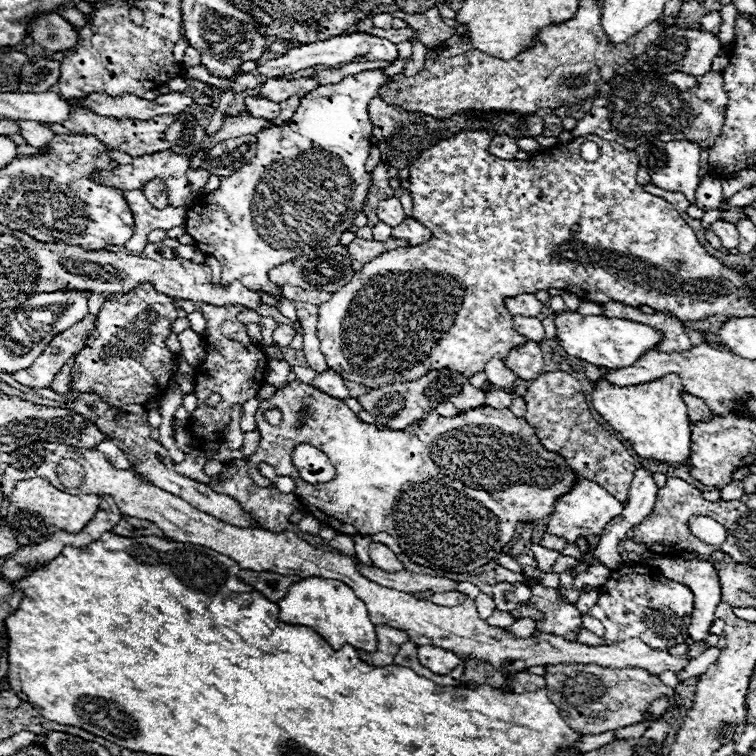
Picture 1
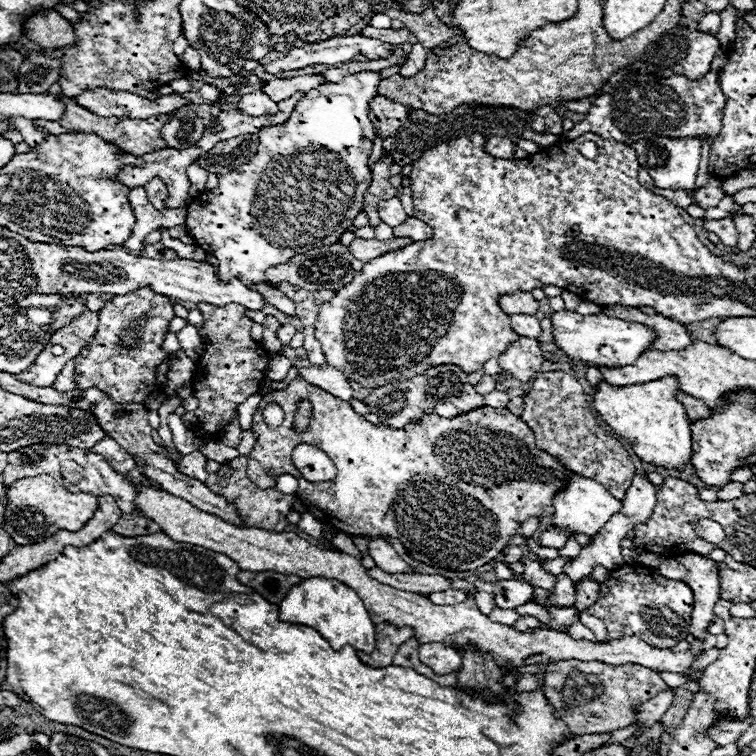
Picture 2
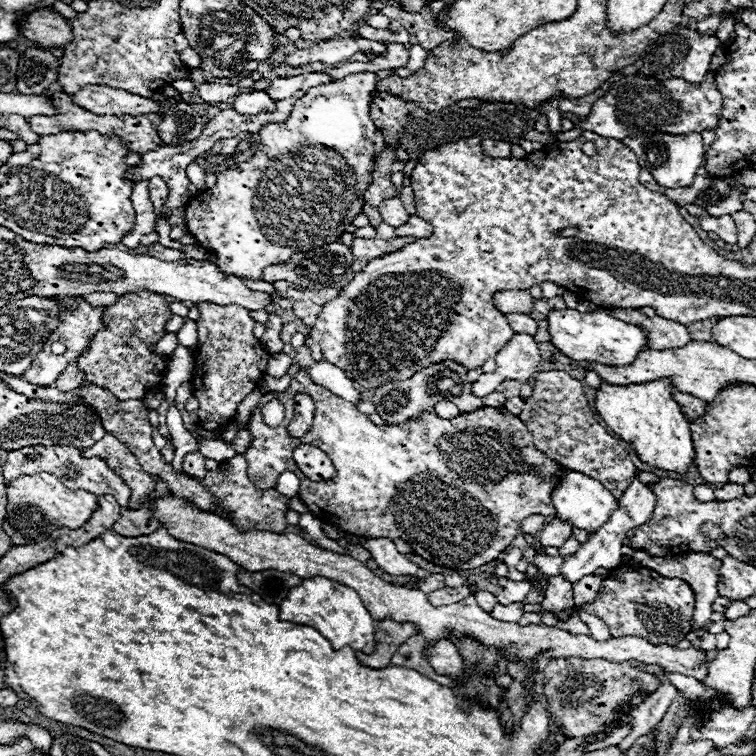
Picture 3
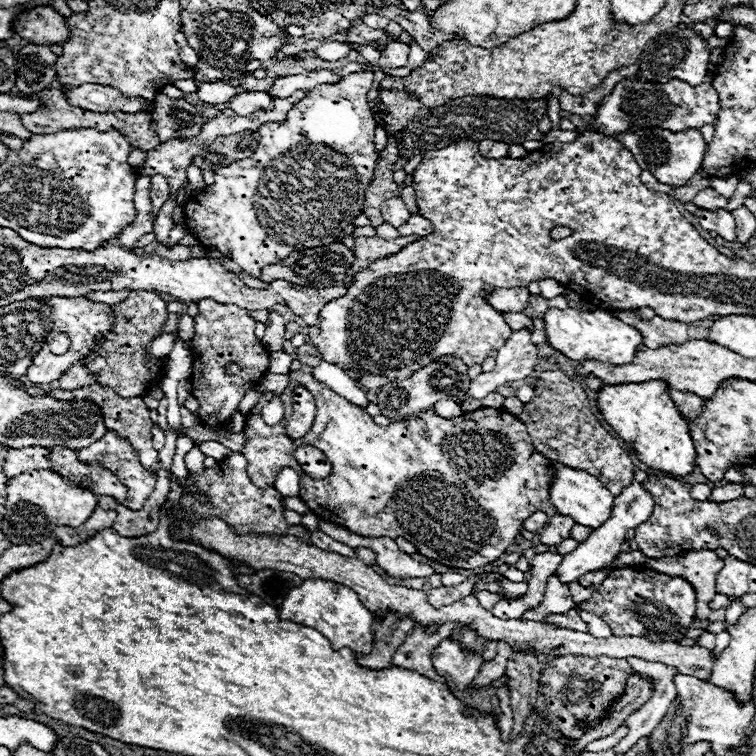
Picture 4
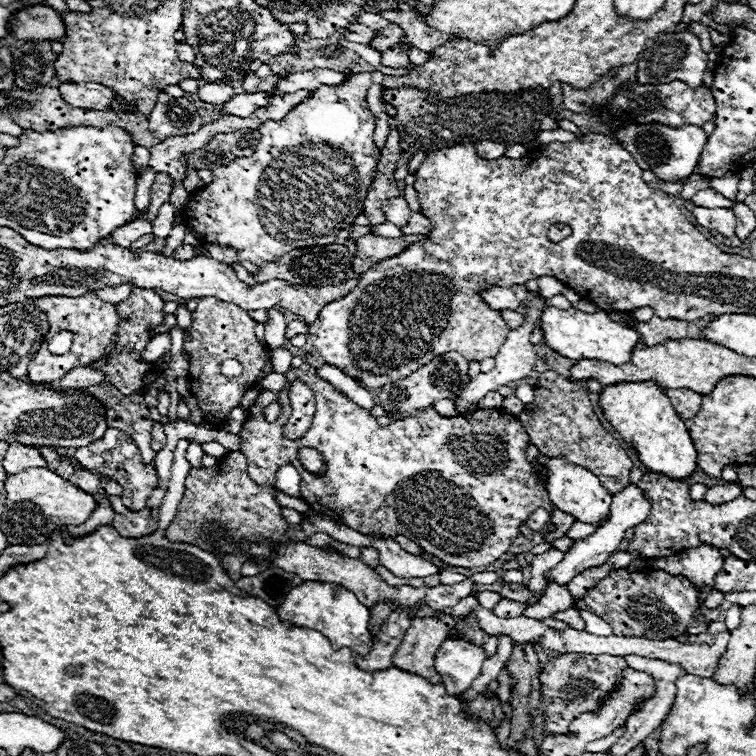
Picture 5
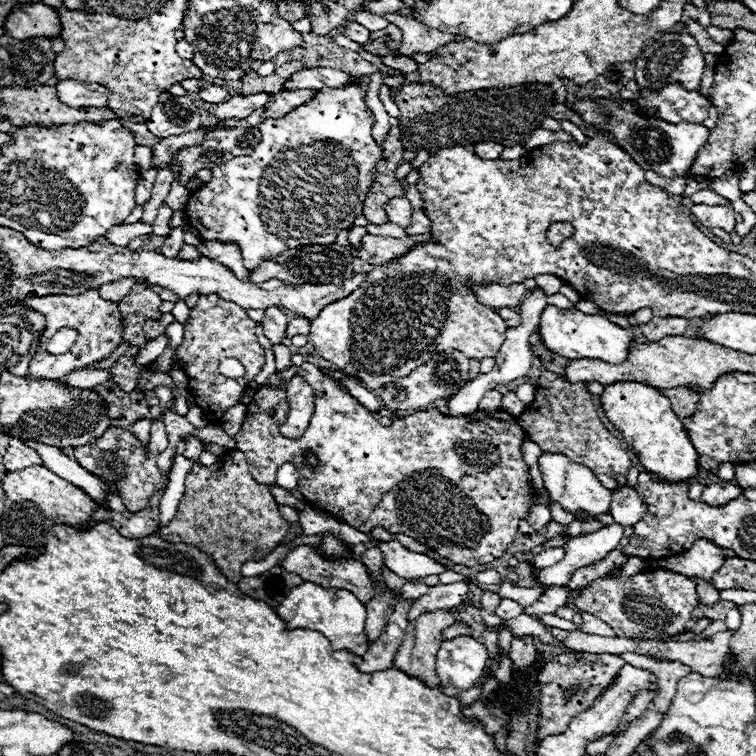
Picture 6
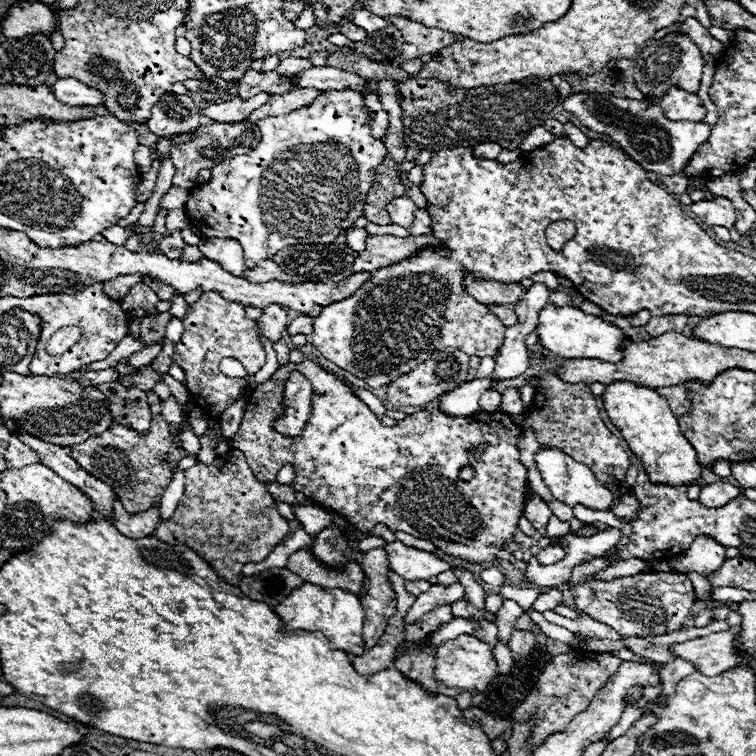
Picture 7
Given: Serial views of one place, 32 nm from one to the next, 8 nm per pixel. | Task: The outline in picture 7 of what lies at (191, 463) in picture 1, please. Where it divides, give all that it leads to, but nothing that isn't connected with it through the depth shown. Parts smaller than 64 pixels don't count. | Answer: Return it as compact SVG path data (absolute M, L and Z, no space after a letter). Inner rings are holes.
M188 426L184 432L182 432L182 448L188 452L188 454L198 454L198 438L192 434L192 428Z

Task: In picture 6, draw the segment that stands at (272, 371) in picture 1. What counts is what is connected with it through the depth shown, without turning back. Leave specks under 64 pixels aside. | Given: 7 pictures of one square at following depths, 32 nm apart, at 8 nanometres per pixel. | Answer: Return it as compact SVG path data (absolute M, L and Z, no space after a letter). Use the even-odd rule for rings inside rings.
M284 344L274 346L274 354L276 354L276 368L278 370L284 370L290 366L290 350Z

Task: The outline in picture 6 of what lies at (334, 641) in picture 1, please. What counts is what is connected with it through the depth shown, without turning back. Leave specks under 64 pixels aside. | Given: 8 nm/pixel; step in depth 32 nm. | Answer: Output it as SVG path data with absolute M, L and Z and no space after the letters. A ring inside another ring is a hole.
M304 582L302 586L296 586L284 602L276 608L276 614L286 622L288 630L294 628L308 628L322 632L332 648L344 648L356 656L366 654L368 640L364 636L364 624L366 624L366 608L364 604L348 590L342 588L324 588L314 582Z

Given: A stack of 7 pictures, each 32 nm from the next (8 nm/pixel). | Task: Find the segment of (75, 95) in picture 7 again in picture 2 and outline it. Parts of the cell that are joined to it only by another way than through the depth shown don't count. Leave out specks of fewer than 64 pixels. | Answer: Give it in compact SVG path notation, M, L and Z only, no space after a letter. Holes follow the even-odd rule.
M108 88L84 90L74 100L78 106L84 106L100 116L128 116L128 118L148 118L156 114L168 114L184 104L190 104L180 94L148 100L136 94L128 94L128 92L112 92Z

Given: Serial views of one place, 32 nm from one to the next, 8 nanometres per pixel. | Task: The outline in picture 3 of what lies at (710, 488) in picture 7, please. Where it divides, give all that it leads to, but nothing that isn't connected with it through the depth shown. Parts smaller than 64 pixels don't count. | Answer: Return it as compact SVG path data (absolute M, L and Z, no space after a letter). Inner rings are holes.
M724 484L722 488L716 488L714 490L714 498L716 500L732 500L732 498L738 498L738 496L744 496L744 488L740 484Z

